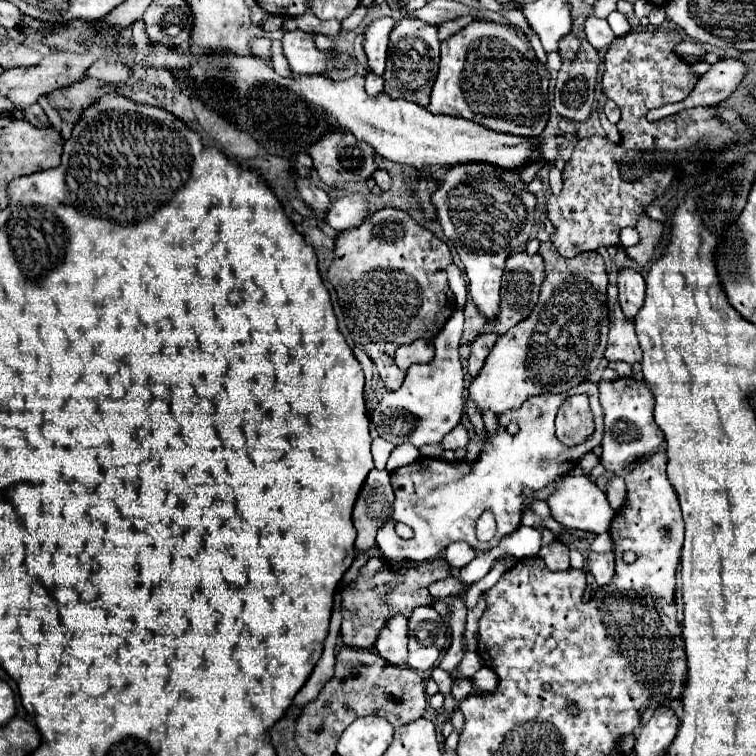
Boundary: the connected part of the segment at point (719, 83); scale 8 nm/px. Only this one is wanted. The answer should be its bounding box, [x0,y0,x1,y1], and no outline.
[647,59,747,121]

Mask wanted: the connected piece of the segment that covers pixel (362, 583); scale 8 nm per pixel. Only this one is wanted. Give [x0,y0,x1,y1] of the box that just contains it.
[341,557,449,649]

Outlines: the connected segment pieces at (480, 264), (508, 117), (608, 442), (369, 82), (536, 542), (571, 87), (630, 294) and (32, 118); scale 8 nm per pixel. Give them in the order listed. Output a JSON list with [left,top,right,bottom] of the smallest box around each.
[[433,163,537,323],[427,21,549,137],[599,377,663,471],[365,73,383,97],[479,525,542,561],[555,17,599,121],[617,269,645,321],[25,103,49,129]]

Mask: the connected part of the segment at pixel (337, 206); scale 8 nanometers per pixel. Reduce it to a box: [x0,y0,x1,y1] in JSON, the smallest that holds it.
[323,195,369,231]

